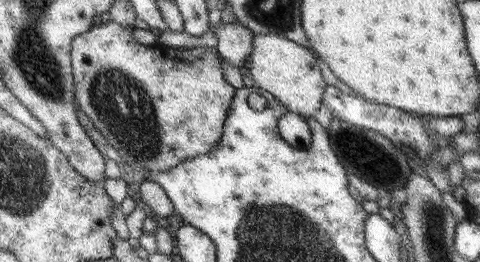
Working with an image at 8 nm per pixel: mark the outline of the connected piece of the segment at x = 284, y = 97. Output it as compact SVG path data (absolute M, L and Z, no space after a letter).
M254 34L250 56L251 74L256 88L273 94L289 112L302 117L315 117L321 108L326 83L317 65L318 56L312 50L277 34Z

